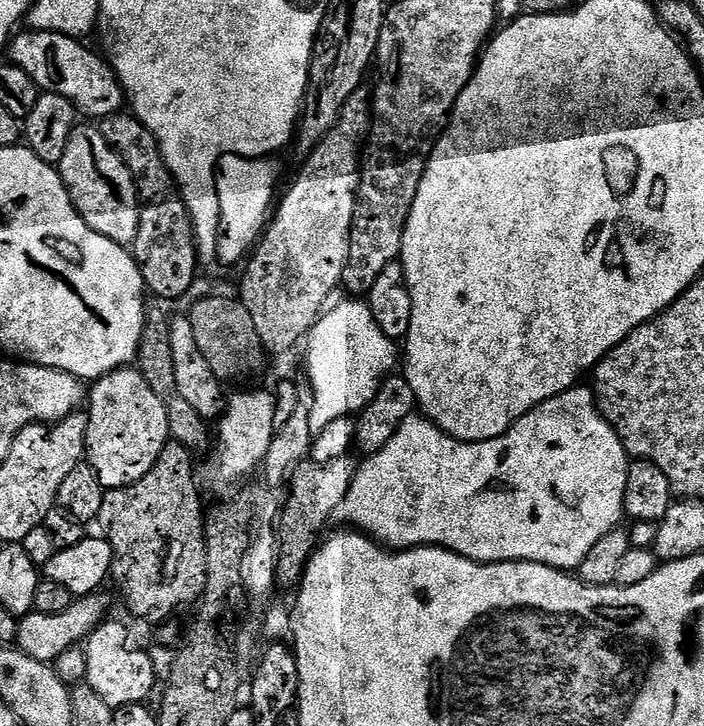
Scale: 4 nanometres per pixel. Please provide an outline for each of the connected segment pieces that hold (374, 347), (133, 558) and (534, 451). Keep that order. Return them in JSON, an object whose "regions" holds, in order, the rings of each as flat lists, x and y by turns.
{"regions":[[[348,298,337,308,329,307,306,337,308,344,307,383,312,385,314,406,310,410,310,430,318,434,343,416,363,412,378,394,380,385,398,364,398,344,374,322,374,314,360,298]],[[169,442,146,478,138,478,138,482,121,488,109,488,102,498,98,524,104,527,103,535,112,548,111,579,116,580,129,610,152,624,163,625,168,622,163,620,170,619,179,608,192,603,195,605,203,597,208,581,206,512,204,516,196,472,192,469,192,456,186,446]],[[575,386,559,392,557,396,551,396,549,400,530,409,524,416,515,420,511,428,493,440,479,442,456,440,423,415,413,414,400,422,400,428,394,434,394,438,390,438,390,442,386,442,386,446,382,446,382,450,378,450,363,462,364,465,361,463,357,467,350,490,339,506,338,516,348,523,345,525,363,532,365,536,371,536,373,540,389,550,435,546,447,548,450,552,465,556,467,560,478,560,482,564,503,564,509,560,529,560,535,564,548,564,551,568,576,570,586,558,586,554,590,554,590,550,594,550,594,546,598,546,598,542,602,542,602,538,606,534,610,534,610,530,621,527,622,521,625,519,624,499,626,498,626,478,628,477,630,457,623,442,620,441,616,429,600,413,591,387]]]}

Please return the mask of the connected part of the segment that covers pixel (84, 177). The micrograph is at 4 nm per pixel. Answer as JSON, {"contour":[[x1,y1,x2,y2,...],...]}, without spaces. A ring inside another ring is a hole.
{"contour":[[73,128,66,150,58,161,58,171,72,195,80,217,98,234,125,246,135,245,142,201,138,181,123,156,97,128]]}

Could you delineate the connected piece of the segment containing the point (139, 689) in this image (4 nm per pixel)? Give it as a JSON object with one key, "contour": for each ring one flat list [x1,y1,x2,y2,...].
{"contour":[[111,620,93,630,84,653,88,659,87,687,93,688,115,710,123,704,139,704,149,699,147,696,156,684,156,668,142,649,132,645,127,626]]}

